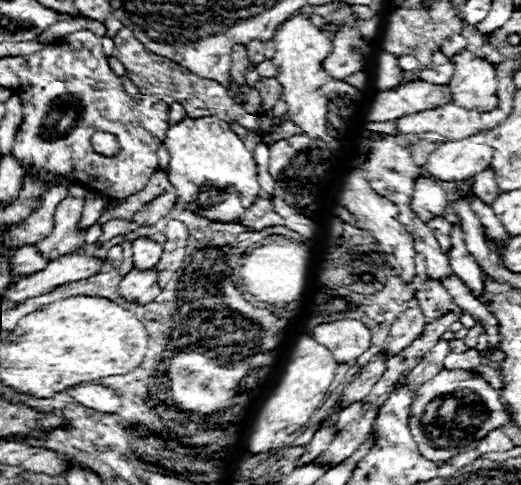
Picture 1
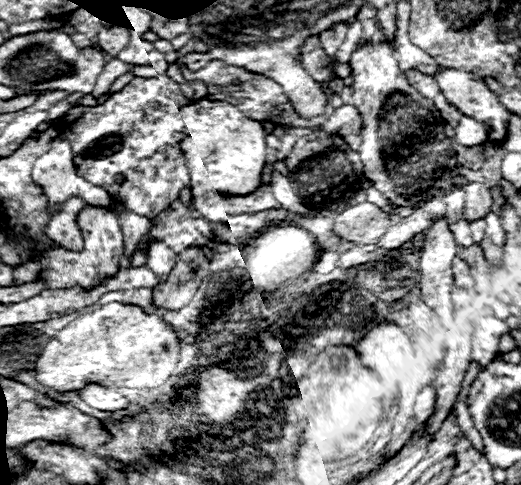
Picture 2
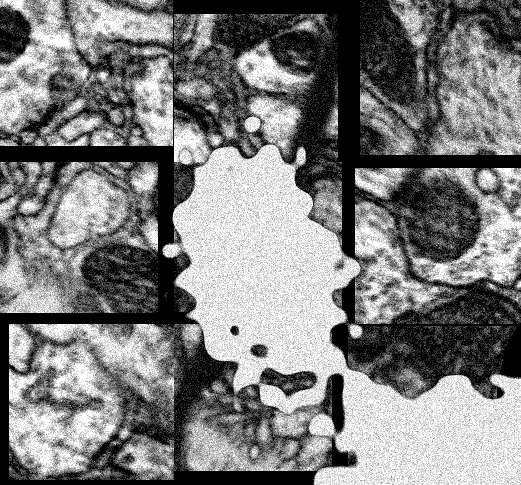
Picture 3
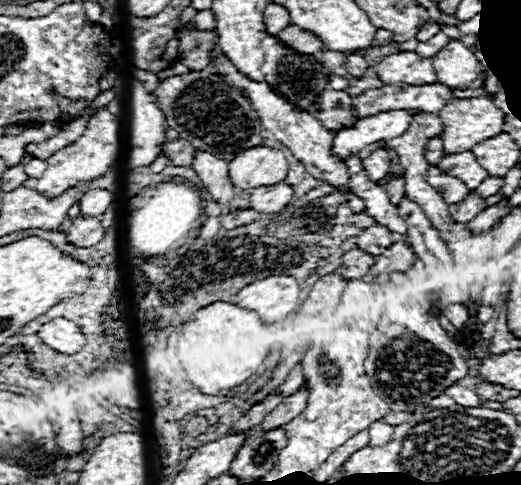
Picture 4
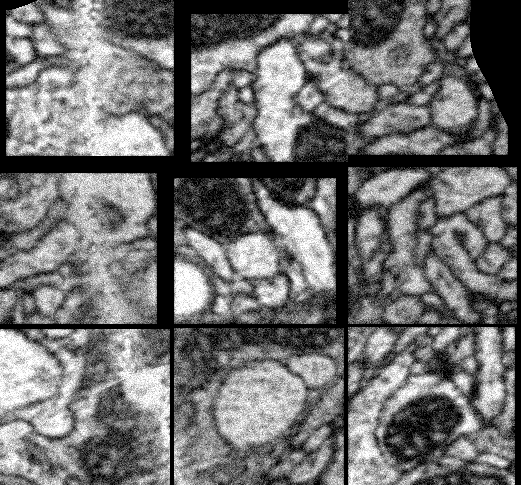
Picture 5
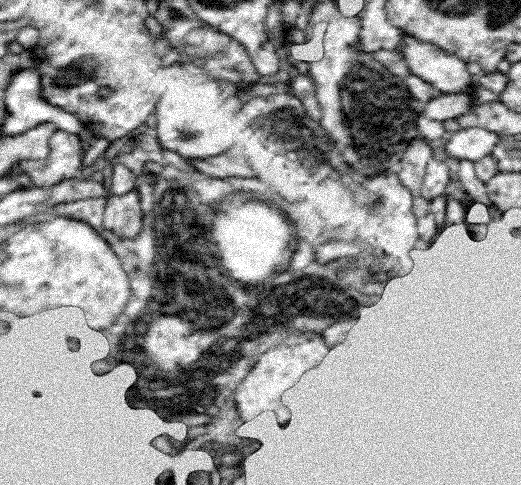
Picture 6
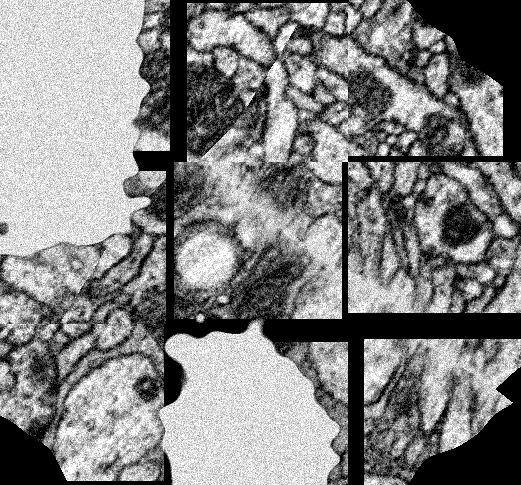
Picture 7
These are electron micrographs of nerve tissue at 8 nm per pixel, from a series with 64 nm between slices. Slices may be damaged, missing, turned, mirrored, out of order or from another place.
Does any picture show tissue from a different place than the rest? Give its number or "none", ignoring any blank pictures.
3

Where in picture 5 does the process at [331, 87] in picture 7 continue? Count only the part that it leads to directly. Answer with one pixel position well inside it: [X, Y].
[459, 299]

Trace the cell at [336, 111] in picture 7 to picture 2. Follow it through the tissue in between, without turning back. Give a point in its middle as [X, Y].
[481, 273]

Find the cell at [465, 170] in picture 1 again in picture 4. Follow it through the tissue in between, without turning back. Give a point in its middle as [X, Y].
[384, 126]

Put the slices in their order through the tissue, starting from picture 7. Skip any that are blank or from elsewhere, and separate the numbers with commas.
7, 2, 6, 1, 5, 4

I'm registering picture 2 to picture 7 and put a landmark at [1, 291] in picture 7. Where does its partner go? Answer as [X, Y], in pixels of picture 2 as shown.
[170, 150]

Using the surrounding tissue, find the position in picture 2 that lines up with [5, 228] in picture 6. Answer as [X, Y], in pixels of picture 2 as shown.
[63, 316]

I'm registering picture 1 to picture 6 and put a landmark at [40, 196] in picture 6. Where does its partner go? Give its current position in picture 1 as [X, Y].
[48, 276]

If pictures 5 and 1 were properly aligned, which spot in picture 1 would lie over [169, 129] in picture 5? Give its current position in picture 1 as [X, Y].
[247, 132]

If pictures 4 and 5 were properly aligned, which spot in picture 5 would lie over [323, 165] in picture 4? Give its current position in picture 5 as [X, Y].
[311, 260]

